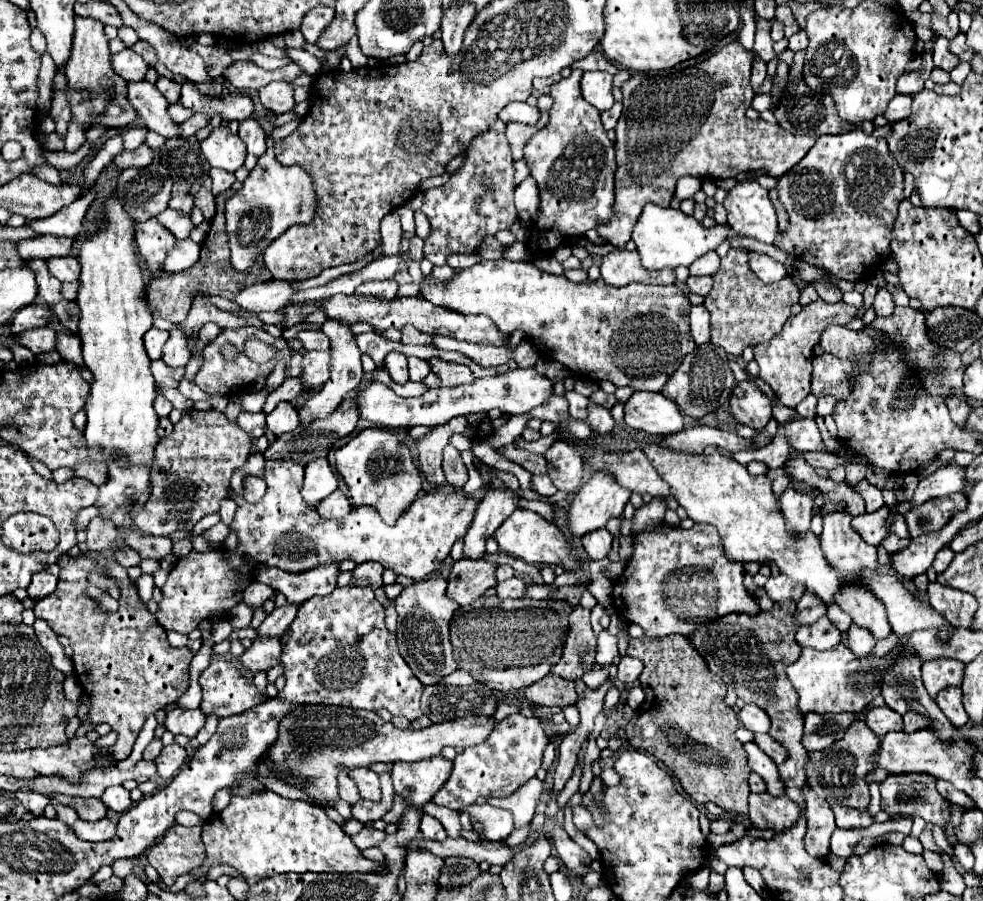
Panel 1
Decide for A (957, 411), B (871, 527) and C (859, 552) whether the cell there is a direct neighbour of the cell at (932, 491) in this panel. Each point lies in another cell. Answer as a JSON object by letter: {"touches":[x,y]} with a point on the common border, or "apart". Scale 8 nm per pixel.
{"A":"apart","B":{"touches":[885,519]},"C":"apart"}

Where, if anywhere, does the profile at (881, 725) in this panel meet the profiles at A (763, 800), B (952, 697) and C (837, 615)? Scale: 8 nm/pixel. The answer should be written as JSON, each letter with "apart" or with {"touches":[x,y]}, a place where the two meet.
{"A":"apart","B":"apart","C":"apart"}

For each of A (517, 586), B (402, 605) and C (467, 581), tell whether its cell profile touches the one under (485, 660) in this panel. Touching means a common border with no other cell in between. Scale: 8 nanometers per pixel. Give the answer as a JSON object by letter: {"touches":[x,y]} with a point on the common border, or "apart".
{"A":{"touches":[509,598]},"B":{"touches":[449,637]},"C":{"touches":[471,601]}}

